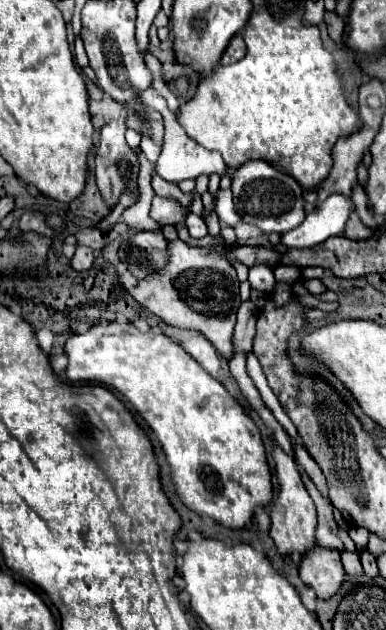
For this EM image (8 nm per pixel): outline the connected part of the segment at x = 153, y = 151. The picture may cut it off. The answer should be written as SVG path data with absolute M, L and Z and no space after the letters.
M142 136L140 147L150 162L155 163L157 161L161 147L157 146L151 138Z

